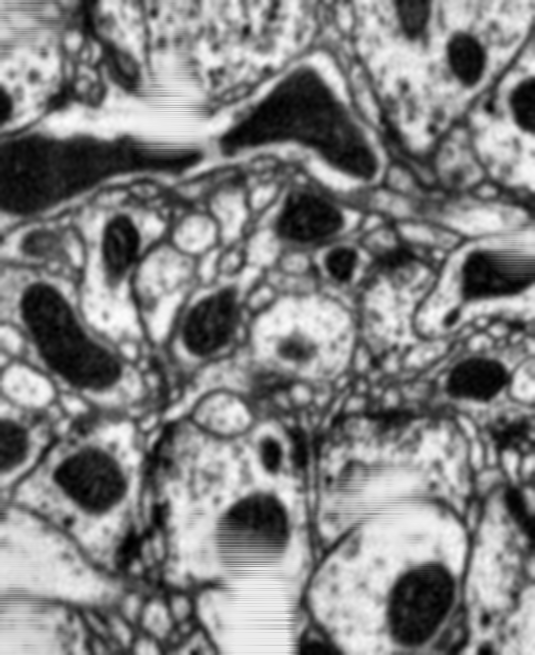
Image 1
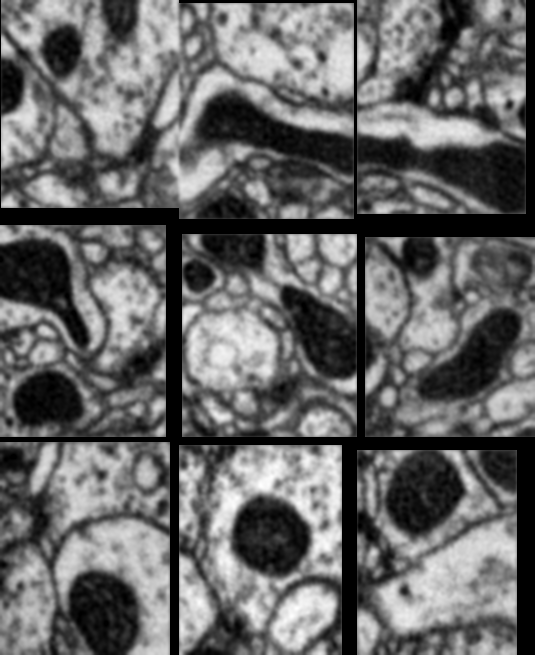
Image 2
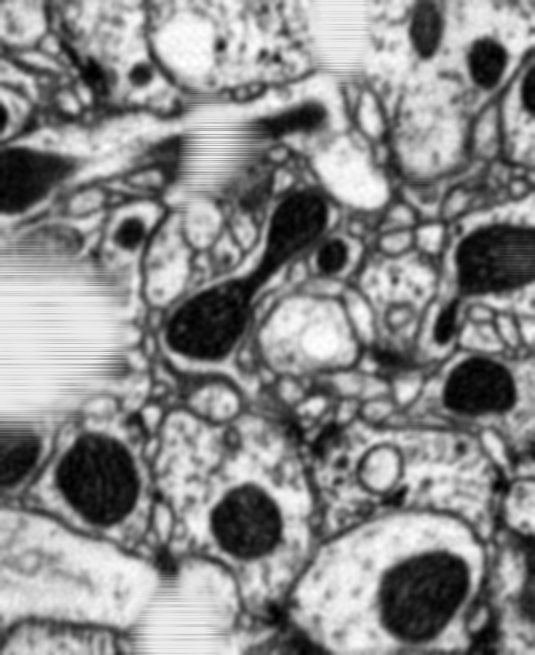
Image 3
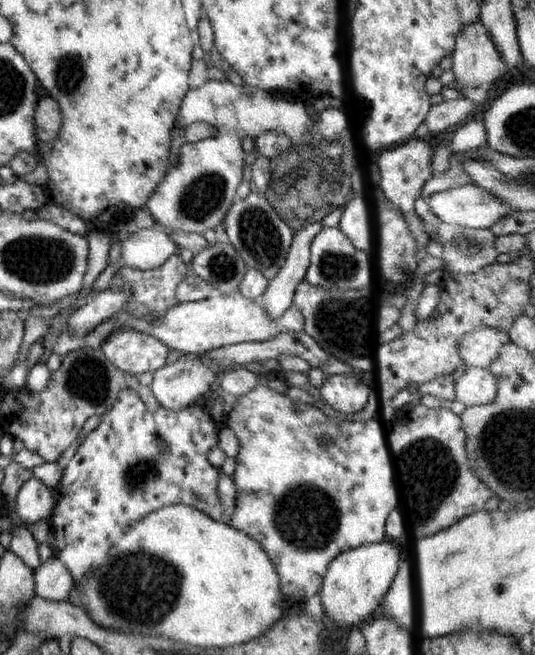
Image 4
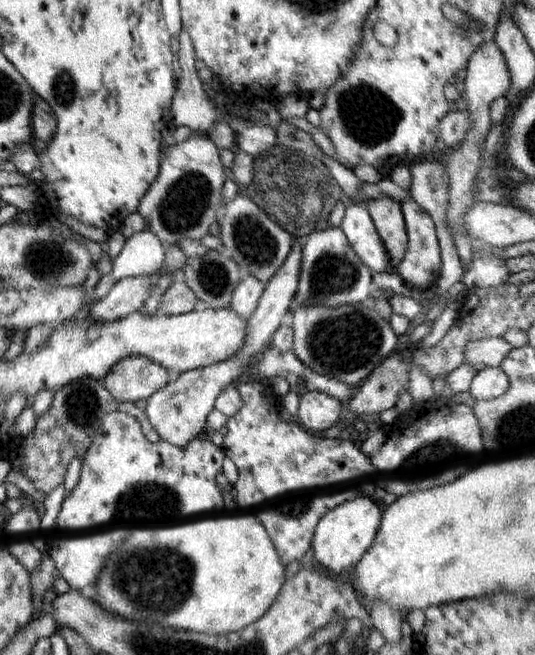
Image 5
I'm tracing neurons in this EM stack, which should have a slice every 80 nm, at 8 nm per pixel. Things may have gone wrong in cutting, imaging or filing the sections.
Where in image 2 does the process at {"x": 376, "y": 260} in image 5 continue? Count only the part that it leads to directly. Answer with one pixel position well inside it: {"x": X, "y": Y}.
{"x": 339, "y": 242}

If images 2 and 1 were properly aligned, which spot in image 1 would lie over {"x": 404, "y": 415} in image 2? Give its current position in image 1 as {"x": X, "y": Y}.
{"x": 141, "y": 394}

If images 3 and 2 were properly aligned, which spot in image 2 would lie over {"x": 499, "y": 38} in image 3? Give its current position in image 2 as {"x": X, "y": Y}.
{"x": 51, "y": 31}

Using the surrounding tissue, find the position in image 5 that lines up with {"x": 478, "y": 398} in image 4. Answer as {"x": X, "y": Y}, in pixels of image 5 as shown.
{"x": 495, "y": 394}

